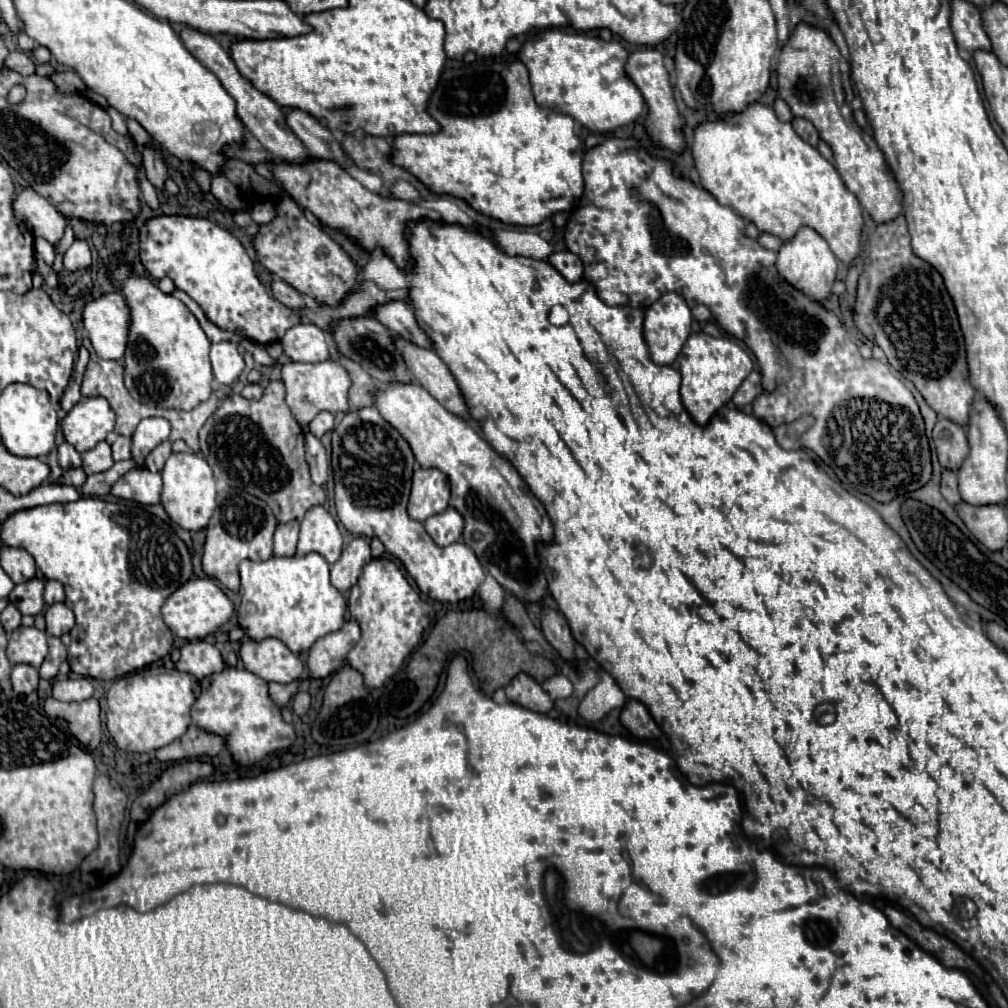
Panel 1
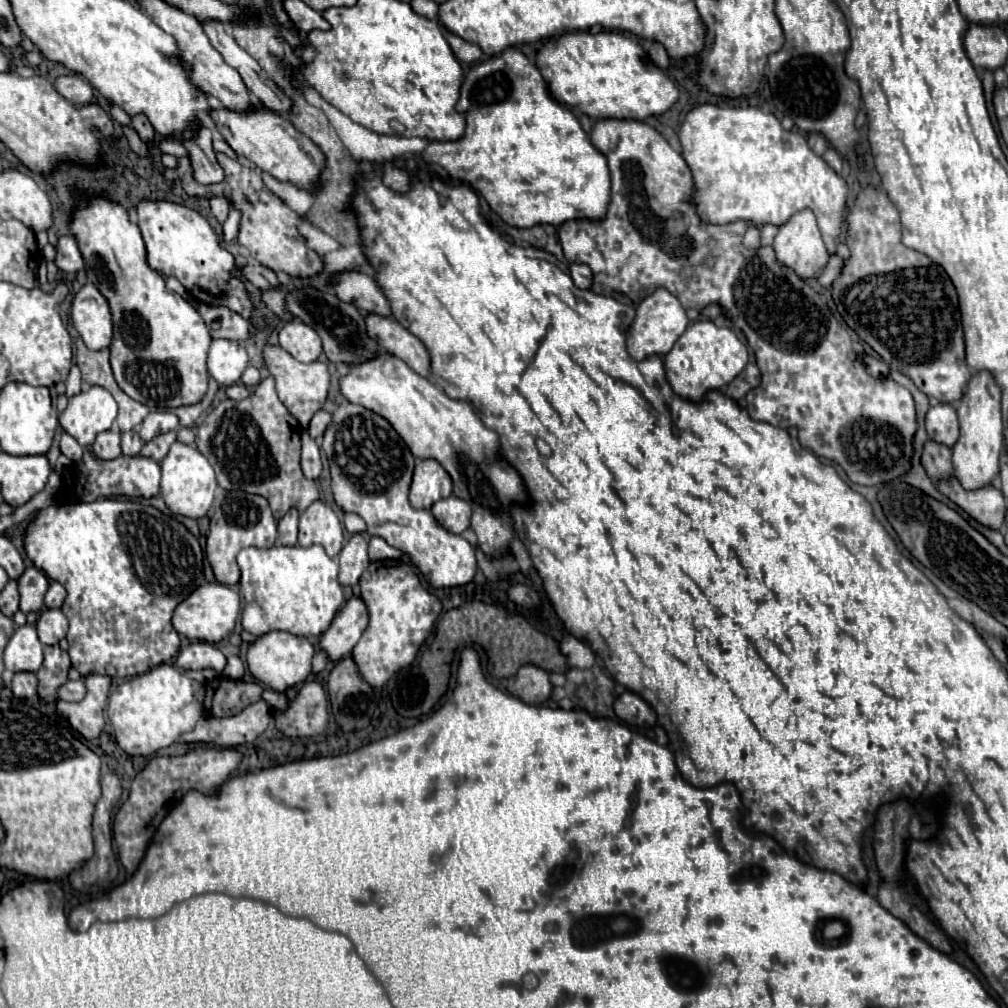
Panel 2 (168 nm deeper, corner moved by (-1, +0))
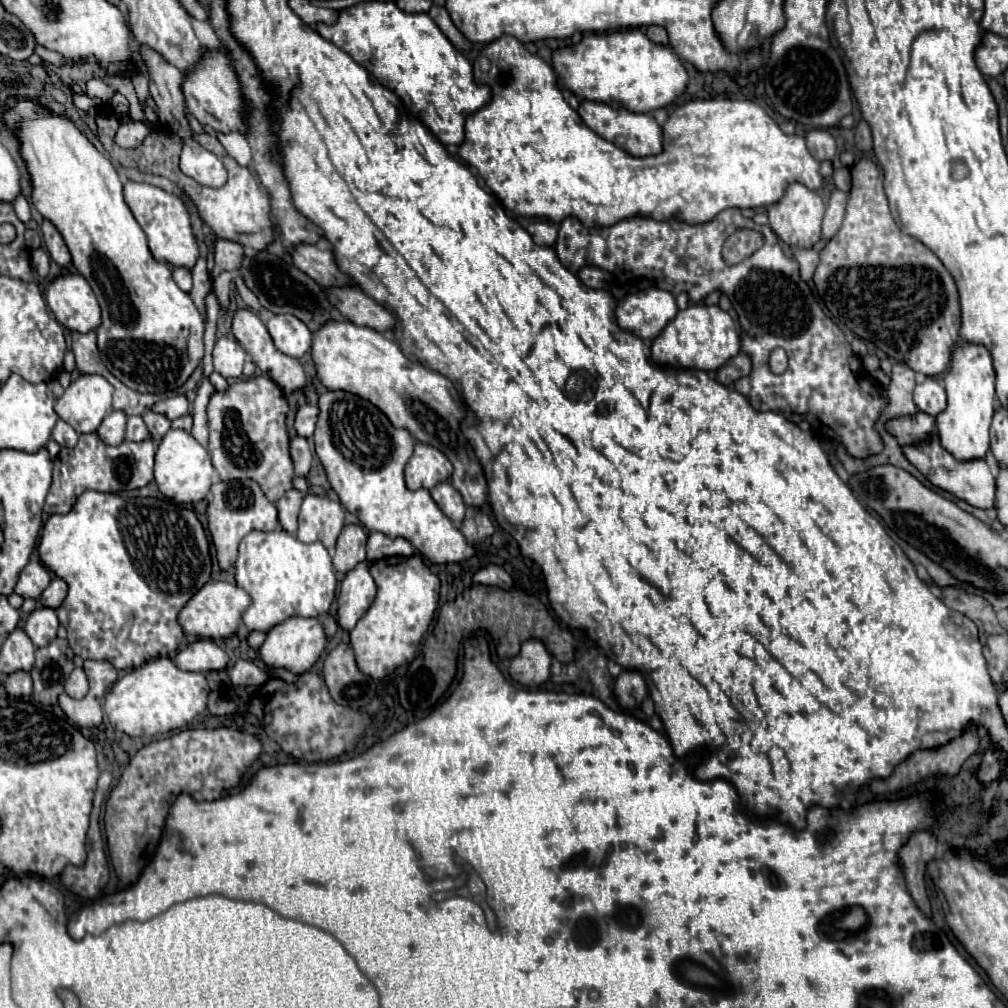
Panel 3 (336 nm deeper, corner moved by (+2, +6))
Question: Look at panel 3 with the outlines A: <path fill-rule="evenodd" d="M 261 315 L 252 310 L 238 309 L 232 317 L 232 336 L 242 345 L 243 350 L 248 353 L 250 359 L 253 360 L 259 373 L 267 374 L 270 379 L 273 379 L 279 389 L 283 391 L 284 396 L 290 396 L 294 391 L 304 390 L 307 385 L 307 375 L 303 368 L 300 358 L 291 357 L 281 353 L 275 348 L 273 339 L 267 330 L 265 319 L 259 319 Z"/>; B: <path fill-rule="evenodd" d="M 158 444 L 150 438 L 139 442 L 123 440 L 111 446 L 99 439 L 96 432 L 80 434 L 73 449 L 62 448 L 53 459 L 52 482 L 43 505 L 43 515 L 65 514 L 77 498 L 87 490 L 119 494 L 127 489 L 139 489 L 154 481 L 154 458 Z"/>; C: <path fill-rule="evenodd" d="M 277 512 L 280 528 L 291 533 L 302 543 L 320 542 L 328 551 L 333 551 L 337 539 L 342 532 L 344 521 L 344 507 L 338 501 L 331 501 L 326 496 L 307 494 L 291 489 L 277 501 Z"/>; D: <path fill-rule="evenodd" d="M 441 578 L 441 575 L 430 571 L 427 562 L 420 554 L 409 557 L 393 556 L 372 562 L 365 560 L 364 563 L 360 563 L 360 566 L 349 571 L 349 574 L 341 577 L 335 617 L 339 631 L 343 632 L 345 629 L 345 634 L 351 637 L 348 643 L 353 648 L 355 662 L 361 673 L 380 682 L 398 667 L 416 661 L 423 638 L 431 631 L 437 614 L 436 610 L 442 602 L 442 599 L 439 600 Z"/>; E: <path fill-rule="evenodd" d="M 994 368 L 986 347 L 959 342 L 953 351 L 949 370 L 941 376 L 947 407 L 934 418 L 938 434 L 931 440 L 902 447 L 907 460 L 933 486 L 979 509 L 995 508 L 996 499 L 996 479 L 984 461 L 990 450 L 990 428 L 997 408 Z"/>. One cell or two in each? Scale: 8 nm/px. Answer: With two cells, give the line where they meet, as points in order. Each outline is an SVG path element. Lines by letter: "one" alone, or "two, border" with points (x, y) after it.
A: one
B: one
C: two, border (304, 496), (297, 515), (296, 535)
D: two, border (370, 562), (368, 570), (376, 586), (376, 592), (372, 602), (348, 634)
E: two, border (937, 435), (939, 443), (958, 460), (968, 461), (979, 458), (983, 460)

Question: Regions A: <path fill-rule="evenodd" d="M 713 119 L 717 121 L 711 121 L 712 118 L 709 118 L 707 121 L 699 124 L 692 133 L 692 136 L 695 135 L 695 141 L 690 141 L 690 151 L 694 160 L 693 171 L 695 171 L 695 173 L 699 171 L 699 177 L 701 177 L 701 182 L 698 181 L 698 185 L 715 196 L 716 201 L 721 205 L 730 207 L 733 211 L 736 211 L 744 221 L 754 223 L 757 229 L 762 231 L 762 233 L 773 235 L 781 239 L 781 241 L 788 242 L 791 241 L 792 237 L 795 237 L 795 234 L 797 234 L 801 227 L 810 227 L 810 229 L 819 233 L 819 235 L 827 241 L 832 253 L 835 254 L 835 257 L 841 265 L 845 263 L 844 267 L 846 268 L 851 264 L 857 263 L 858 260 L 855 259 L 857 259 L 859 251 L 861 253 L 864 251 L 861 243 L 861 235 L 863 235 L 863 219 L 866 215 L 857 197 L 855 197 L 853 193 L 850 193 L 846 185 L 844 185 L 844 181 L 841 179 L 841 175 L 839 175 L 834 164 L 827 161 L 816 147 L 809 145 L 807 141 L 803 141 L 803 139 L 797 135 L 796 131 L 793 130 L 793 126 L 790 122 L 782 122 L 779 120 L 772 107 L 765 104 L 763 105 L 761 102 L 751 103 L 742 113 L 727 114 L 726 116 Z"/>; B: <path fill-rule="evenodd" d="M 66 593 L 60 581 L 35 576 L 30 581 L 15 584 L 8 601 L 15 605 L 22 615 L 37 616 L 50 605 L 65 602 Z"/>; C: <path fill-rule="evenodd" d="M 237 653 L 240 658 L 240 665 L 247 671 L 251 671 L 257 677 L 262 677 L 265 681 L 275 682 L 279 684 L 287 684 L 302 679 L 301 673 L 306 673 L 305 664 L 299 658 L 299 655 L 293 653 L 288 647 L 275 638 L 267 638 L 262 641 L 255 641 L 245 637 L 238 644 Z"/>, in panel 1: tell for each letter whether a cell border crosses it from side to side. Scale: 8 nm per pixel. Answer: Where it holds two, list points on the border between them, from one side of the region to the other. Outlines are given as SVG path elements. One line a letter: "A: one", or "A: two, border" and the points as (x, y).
A: one
B: two, border (44, 579), (43, 599), (47, 606)
C: one

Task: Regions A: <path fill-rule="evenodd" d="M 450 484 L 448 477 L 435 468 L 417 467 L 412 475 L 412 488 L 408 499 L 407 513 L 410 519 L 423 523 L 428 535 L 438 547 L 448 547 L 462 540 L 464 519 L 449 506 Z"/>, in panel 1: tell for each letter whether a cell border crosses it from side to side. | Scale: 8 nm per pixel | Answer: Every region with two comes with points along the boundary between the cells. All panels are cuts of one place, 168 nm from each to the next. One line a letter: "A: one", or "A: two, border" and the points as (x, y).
A: two, border (449, 506), (445, 510), (429, 516), (422, 522)

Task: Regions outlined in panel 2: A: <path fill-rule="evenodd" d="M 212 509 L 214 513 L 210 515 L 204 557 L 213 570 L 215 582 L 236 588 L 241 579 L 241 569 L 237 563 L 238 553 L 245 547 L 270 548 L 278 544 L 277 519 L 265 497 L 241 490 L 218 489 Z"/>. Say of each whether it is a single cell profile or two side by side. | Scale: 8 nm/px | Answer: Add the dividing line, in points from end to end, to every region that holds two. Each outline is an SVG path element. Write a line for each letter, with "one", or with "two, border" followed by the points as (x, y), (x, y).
A: one

